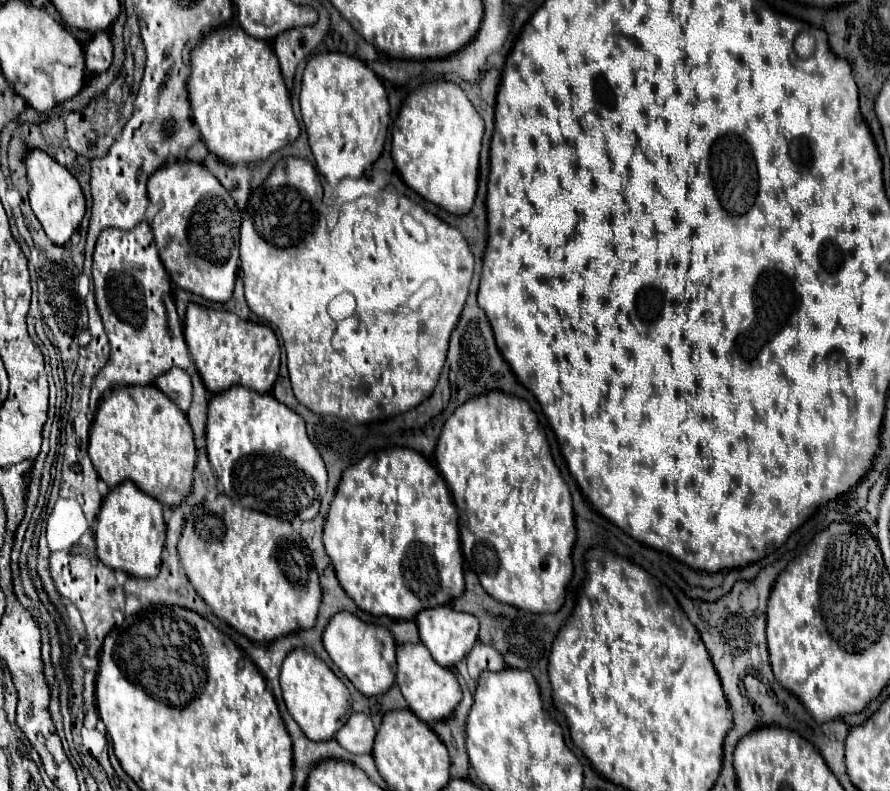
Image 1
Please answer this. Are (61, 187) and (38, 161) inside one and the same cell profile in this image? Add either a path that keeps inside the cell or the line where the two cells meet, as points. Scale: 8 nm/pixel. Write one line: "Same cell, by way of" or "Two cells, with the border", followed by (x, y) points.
Same cell, by way of (59, 190)

